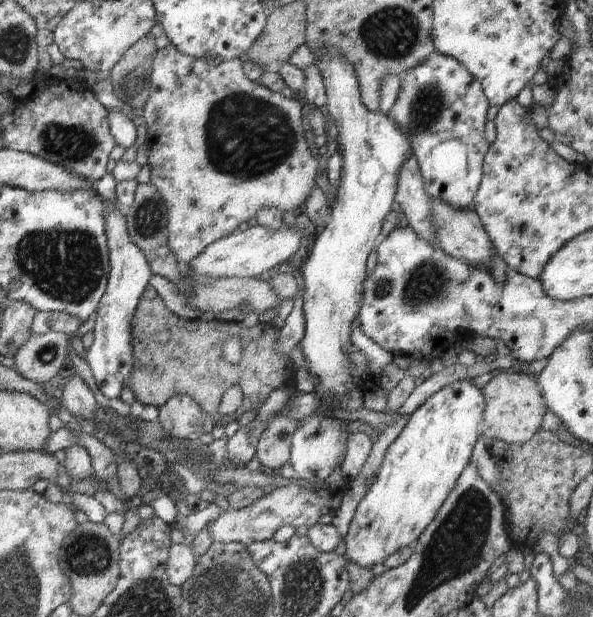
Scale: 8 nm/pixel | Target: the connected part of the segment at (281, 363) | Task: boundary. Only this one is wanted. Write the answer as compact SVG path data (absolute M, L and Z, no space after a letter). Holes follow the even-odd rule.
M148 285L131 320L131 344L135 360L127 385L139 407L151 405L160 409L176 394L187 394L215 425L225 427L239 421L244 413L258 410L277 388L296 387L295 367L285 354L277 352L278 332L275 327L261 323L247 328L220 319L210 322L183 320L173 314L164 304L162 296ZM230 337L238 337L242 342L243 358L239 364L231 364L222 356L221 348ZM235 384L239 384L243 391L243 404L234 414L220 414L218 408L222 397Z

